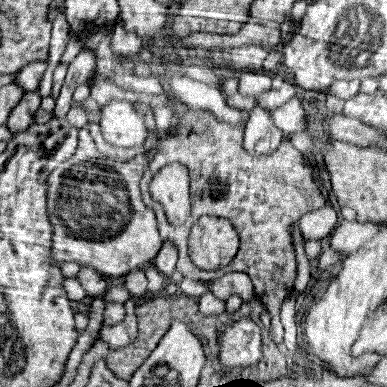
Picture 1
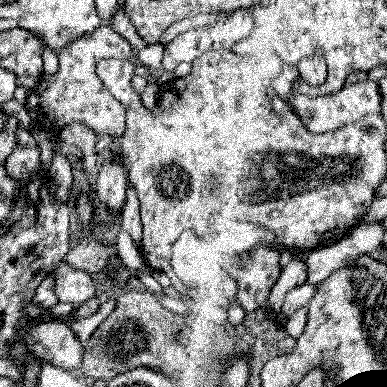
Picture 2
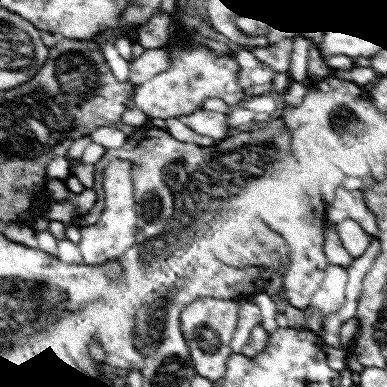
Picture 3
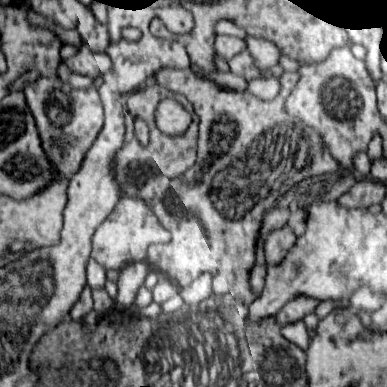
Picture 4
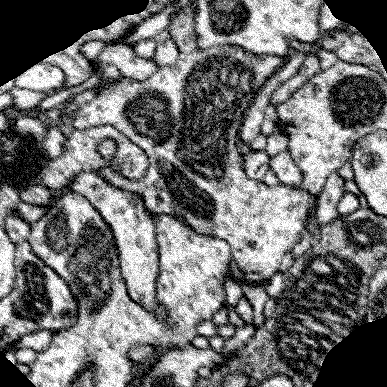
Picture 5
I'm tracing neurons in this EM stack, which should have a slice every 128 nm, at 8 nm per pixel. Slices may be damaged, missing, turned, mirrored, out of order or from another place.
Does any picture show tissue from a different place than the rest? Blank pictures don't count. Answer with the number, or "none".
none

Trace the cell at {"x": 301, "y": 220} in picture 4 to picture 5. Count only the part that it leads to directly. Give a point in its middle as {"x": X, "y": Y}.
{"x": 276, "y": 144}

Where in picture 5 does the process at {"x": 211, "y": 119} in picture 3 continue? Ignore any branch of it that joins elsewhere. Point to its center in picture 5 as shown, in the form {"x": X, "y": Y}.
{"x": 286, "y": 173}

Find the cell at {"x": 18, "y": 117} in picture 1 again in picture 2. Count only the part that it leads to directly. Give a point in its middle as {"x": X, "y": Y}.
{"x": 23, "y": 164}

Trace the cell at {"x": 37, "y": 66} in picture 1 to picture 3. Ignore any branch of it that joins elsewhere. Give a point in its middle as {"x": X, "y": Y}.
{"x": 383, "y": 61}

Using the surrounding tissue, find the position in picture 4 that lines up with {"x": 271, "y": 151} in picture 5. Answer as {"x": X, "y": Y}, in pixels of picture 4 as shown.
{"x": 286, "y": 238}

